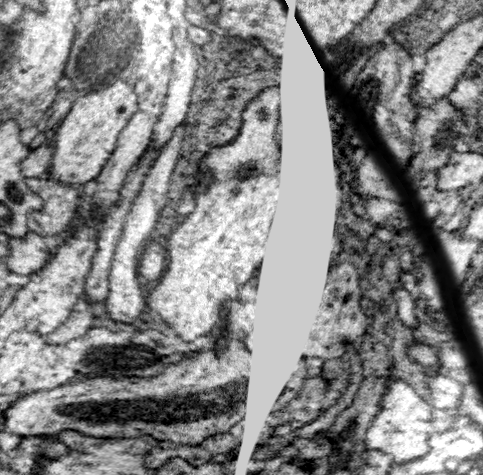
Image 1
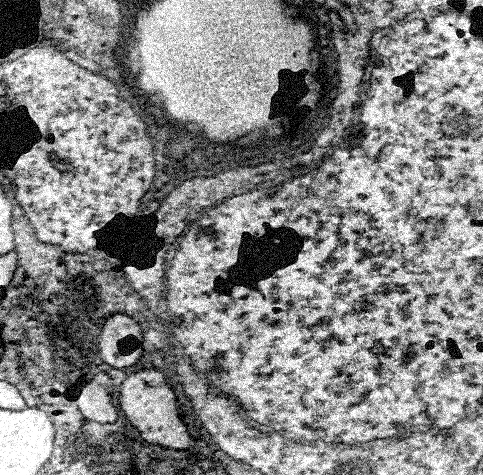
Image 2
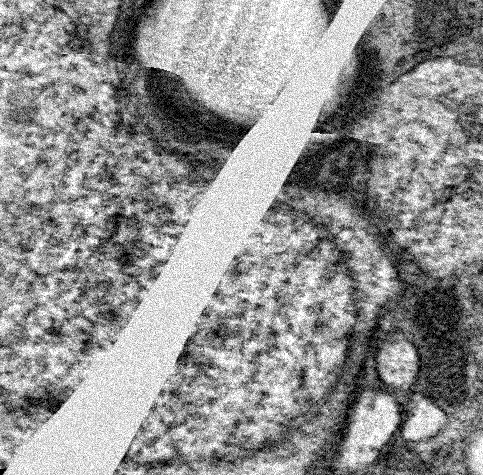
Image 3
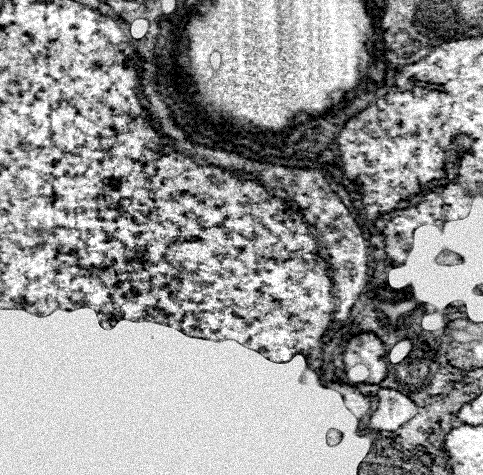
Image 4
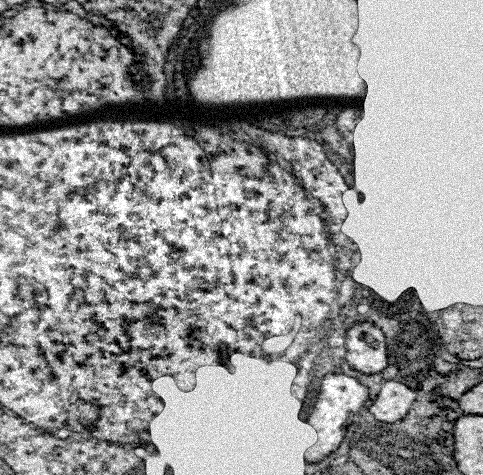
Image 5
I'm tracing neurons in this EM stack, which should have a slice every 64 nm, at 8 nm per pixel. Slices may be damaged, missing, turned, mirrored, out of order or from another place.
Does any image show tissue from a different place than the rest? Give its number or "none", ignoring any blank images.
1

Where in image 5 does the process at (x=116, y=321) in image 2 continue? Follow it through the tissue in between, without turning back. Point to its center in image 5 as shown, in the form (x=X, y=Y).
(x=365, y=345)

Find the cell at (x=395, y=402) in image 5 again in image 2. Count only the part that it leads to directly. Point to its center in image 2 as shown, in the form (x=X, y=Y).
(x=94, y=401)

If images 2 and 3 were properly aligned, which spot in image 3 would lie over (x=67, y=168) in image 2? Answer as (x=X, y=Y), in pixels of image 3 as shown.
(x=450, y=184)

